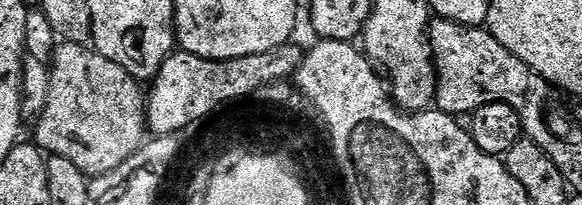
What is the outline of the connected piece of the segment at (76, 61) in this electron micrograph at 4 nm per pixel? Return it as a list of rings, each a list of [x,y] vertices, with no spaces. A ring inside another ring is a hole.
[[[64,42],[57,45],[50,73],[52,91],[46,108],[34,122],[34,142],[41,151],[65,157],[93,179],[114,172],[118,164],[126,164],[141,150],[146,142],[146,94],[126,68],[87,45]]]

